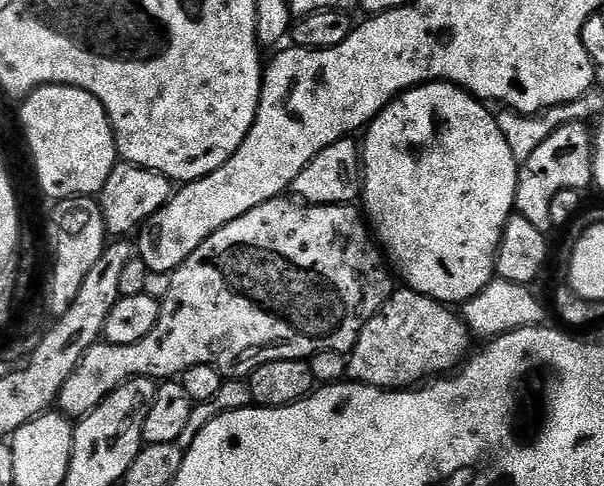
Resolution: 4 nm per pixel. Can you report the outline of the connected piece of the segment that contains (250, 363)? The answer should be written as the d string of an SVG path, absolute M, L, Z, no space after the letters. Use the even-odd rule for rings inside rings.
M285 195L276 197L273 201L268 201L251 211L247 211L247 215L227 223L227 227L215 231L215 235L208 237L178 269L173 270L171 287L168 289L167 295L160 298L161 314L155 327L151 327L151 335L139 339L139 343L131 343L130 345L111 345L108 343L92 345L75 367L73 374L63 383L56 404L59 406L60 412L64 413L66 417L80 419L87 416L95 407L99 407L103 398L111 395L111 391L118 389L130 377L173 379L187 367L210 365L221 372L222 378L245 379L263 363L271 363L275 359L308 359L319 351L339 351L348 354L355 347L363 327L384 307L394 292L395 284L393 285L392 279L389 278L389 273L391 274L390 266L387 264L386 258L379 252L378 242L363 216L362 210L356 204L306 205Z

